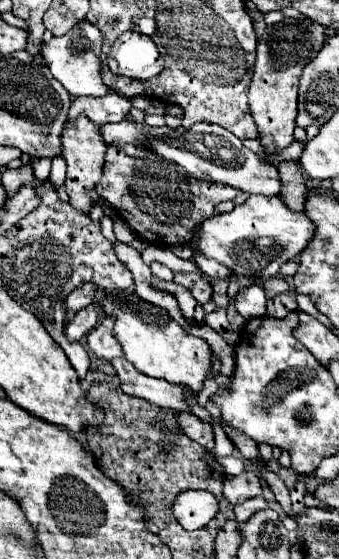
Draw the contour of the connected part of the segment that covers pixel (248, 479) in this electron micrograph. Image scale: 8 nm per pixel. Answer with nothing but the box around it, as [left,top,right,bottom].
[224,472,262,504]

